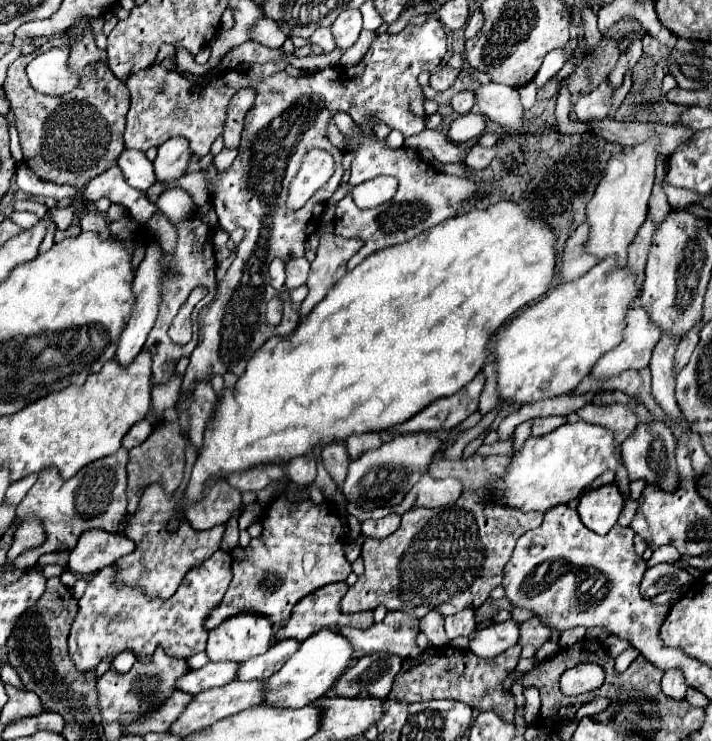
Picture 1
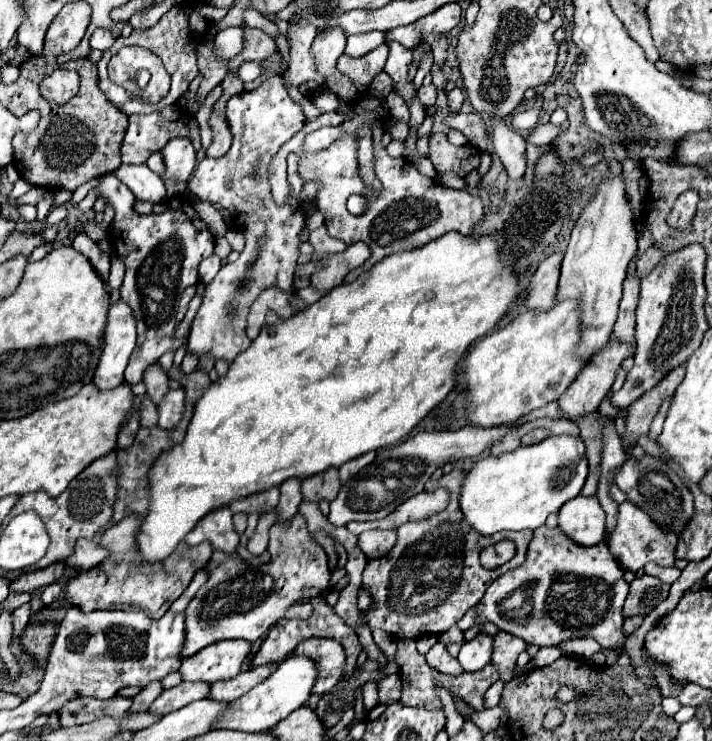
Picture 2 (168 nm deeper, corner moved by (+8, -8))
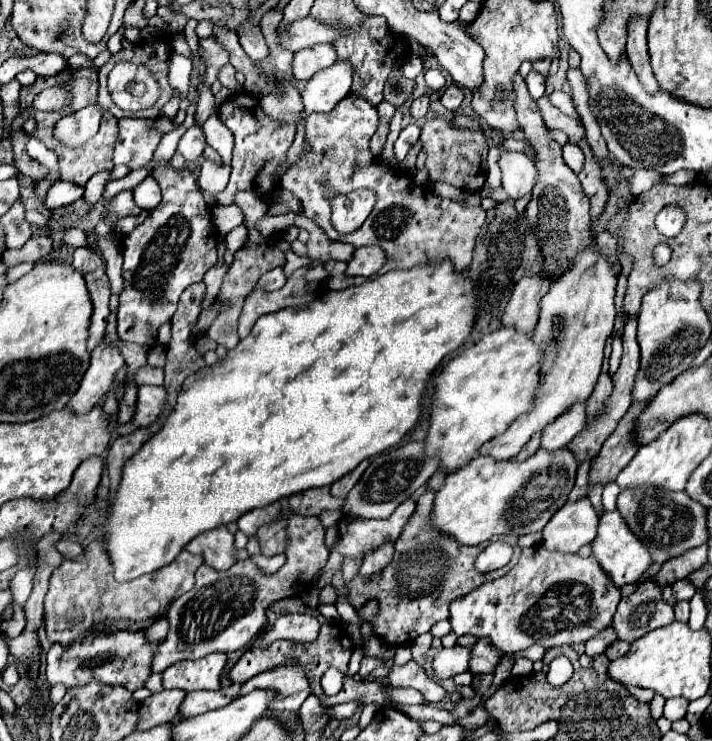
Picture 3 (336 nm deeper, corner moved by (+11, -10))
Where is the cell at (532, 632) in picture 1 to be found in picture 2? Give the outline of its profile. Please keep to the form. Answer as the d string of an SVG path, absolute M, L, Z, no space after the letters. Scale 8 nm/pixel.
M497 632L495 634L495 652L491 654L491 662L497 666L499 676L503 682L513 674L517 656L525 650L525 642L507 634L507 632Z

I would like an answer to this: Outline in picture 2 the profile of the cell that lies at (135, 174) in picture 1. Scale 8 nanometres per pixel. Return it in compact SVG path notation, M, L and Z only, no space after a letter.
M123 164L117 168L115 176L133 192L135 200L145 200L153 204L161 204L165 200L163 180L145 164L137 164L137 166Z

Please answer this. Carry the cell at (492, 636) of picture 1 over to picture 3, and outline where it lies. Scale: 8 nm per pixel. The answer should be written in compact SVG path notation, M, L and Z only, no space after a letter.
M452 646L452 648L444 648L434 656L434 672L438 678L452 678L460 672L468 670L468 662L470 662L470 648L464 646Z

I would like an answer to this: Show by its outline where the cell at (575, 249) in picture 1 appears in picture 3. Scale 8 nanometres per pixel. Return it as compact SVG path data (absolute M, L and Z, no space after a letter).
M540 274L524 276L512 292L512 298L504 310L502 324L514 326L516 330L532 332L538 322L540 312L540 298L548 292L550 280L542 278Z

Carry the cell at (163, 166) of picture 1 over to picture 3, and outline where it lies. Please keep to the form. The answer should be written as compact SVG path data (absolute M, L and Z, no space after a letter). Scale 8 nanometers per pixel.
M188 128L186 134L180 138L180 144L178 144L178 152L184 156L186 162L194 162L202 150L206 146L206 136L200 128Z

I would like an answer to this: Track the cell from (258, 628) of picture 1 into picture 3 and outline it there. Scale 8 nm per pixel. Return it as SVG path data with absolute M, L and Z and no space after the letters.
M212 652L200 660L184 660L172 664L162 672L164 688L182 688L192 690L218 690L220 676L224 672L228 656L224 652Z

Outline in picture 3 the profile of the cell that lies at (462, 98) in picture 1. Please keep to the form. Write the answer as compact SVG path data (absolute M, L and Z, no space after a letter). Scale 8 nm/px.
M448 86L446 90L444 90L444 94L442 94L442 106L444 108L448 108L448 110L458 110L458 106L462 104L462 98L464 98L464 94L462 94L462 90L458 88L458 86Z

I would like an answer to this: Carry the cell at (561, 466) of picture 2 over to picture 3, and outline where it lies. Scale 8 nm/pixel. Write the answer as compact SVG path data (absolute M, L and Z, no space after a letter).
M540 448L524 462L518 462L514 458L496 460L492 456L476 456L464 468L448 474L434 500L432 526L434 530L442 530L444 534L454 536L464 546L478 546L482 542L488 542L492 536L524 536L540 532L548 524L548 520L566 504L568 494L574 488L576 468L578 460L568 448L560 448L554 452Z

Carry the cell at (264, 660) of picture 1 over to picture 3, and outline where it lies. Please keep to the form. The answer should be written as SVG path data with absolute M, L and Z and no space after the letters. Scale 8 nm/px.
M230 684L226 688L220 690L196 690L196 692L188 692L186 700L180 706L180 716L182 718L192 718L216 708L222 708L226 704L230 704L238 694L240 694L242 684Z

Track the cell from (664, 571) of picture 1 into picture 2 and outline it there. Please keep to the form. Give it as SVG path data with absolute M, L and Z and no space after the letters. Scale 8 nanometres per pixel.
M647 574L635 578L629 584L629 596L623 606L623 616L647 616L657 604L661 604L669 596L669 586L659 582L657 578L649 578Z

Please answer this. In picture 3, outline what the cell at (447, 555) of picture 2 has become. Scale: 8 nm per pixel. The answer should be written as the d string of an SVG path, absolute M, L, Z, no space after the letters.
M424 490L418 496L418 506L410 520L406 522L402 534L394 542L394 558L392 562L374 576L356 576L346 590L348 602L354 608L360 608L368 600L378 600L378 616L374 618L374 634L392 644L414 642L420 634L430 632L432 626L440 620L446 620L450 614L450 604L488 580L500 578L512 570L520 558L522 548L518 546L518 538L514 540L514 556L510 564L502 570L494 570L488 574L478 574L474 568L474 558L478 554L478 546L462 546L456 538L432 530L432 506L434 506L436 490Z

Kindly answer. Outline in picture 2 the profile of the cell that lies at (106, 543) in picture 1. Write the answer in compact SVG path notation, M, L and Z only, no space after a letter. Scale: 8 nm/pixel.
M79 538L77 544L75 544L75 552L73 552L73 556L67 560L67 564L73 566L73 568L89 570L89 568L101 564L101 562L107 558L107 554L109 554L109 552L103 550L97 542Z

